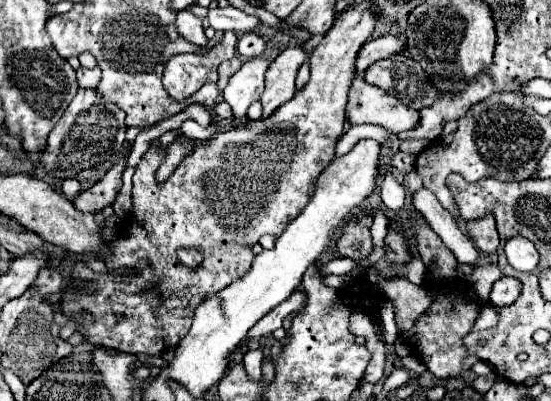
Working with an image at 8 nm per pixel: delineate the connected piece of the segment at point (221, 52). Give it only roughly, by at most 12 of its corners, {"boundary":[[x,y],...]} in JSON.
{"boundary":[[237,34],[203,56],[171,56],[163,86],[175,100],[217,82],[217,66],[235,56]]}

